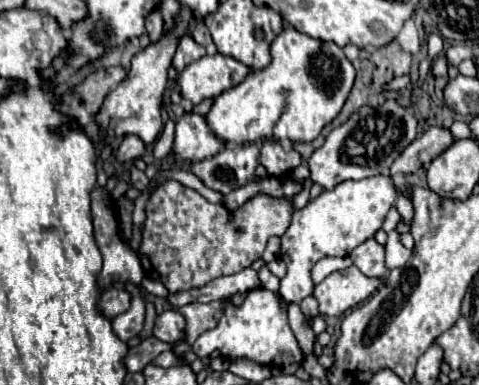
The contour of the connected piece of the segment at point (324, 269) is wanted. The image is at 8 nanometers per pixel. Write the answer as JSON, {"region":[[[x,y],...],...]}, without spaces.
{"region":[[[349,256],[346,257],[324,257],[324,259],[320,259],[311,270],[312,281],[316,281],[316,283],[320,283],[320,279],[324,279],[324,277],[328,277],[332,271],[339,271],[342,269],[346,269],[346,267],[350,267],[352,265],[352,260]]]}

